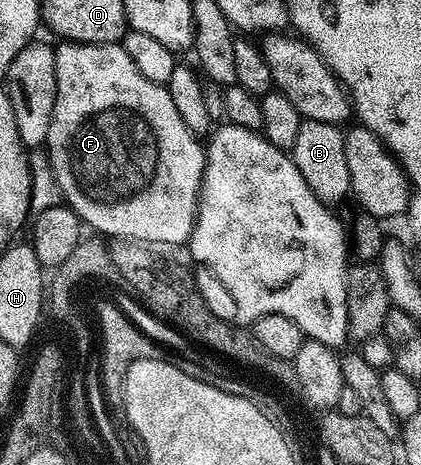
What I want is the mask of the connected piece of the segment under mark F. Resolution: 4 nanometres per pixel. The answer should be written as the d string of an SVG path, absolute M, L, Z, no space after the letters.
M60 42L55 47L55 68L57 101L53 105L53 121L49 121L49 137L45 150L59 186L59 194L65 200L66 206L72 207L92 232L103 237L144 239L168 245L186 244L191 238L191 230L195 228L195 212L199 210L199 188L203 186L203 170L207 164L207 156L200 136L194 135L189 125L181 121L181 113L177 113L177 108L173 106L173 97L169 97L166 86L149 81L149 77L141 77L137 65L133 65L129 53L125 53L125 49L119 43Z

